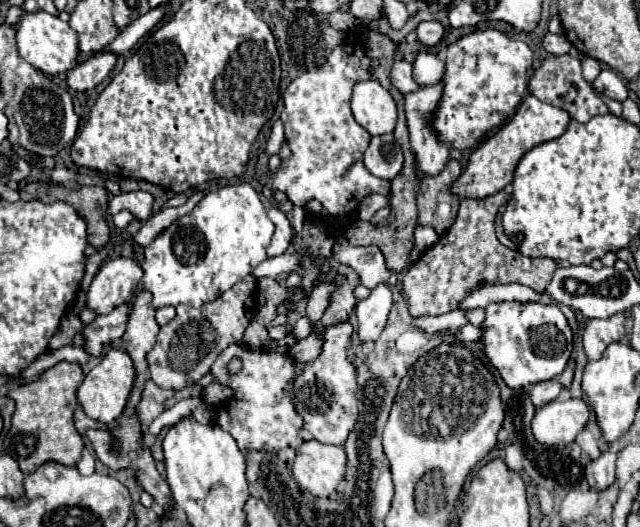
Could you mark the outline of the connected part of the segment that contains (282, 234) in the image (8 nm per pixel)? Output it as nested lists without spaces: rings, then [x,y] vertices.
[[[268,208],[266,210],[268,218],[274,222],[276,226],[276,232],[272,236],[272,242],[268,246],[268,256],[282,256],[284,250],[288,248],[290,240],[292,240],[292,226],[290,226],[290,220],[284,216],[284,212],[280,212],[278,208]]]

